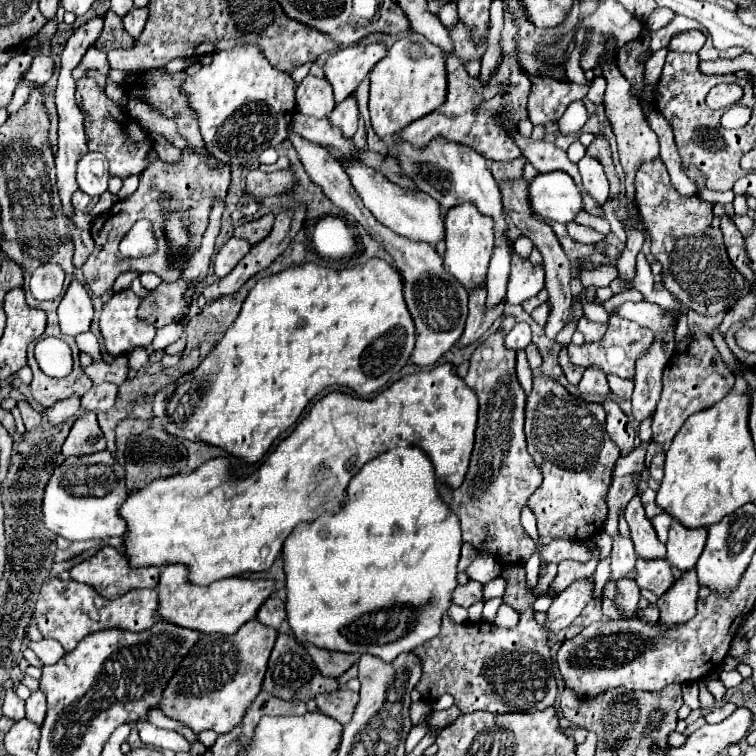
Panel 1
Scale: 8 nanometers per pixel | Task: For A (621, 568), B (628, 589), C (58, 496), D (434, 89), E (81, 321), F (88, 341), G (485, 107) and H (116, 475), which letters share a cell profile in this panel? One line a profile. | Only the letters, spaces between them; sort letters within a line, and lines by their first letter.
A
B
C H
D
E
F
G

